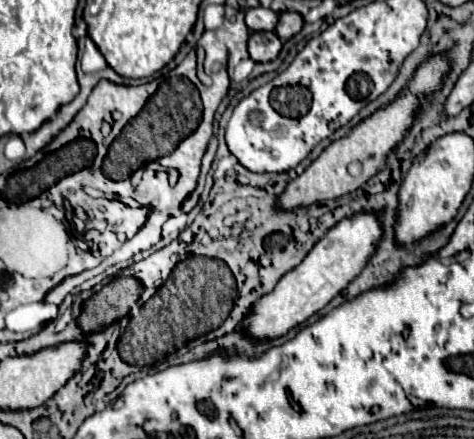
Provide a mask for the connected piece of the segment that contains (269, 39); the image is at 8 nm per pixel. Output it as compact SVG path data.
M274 31L270 33L252 33L248 41L248 53L254 61L272 61L278 57L282 43Z

